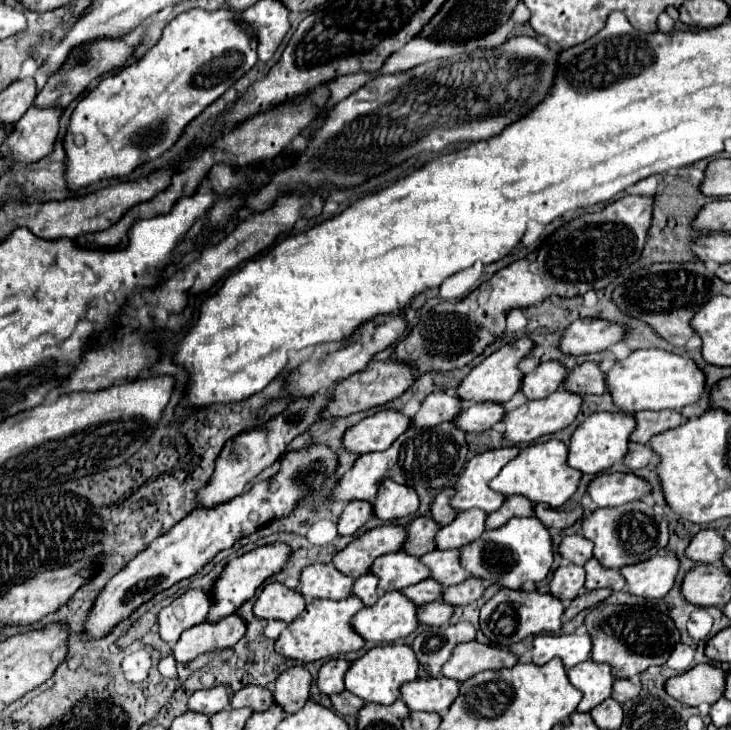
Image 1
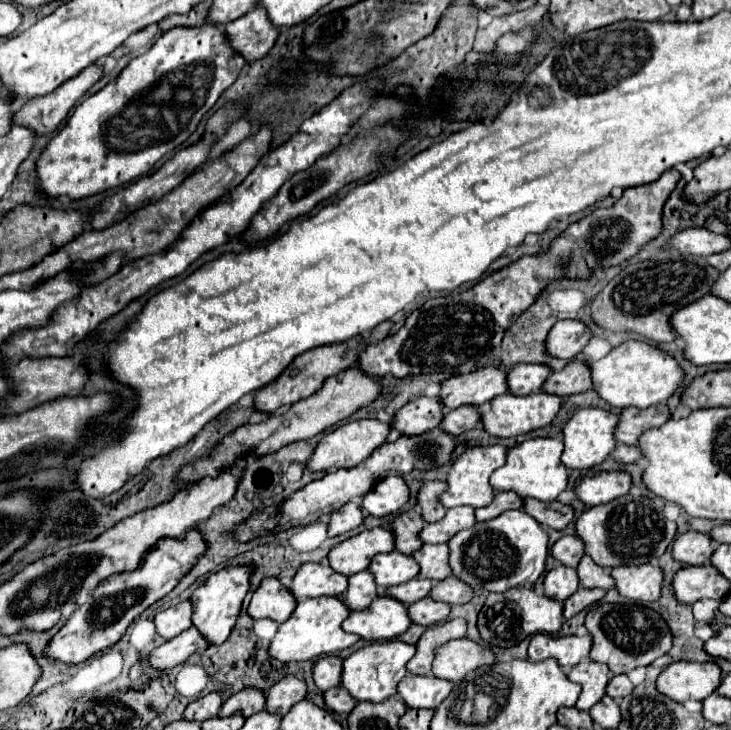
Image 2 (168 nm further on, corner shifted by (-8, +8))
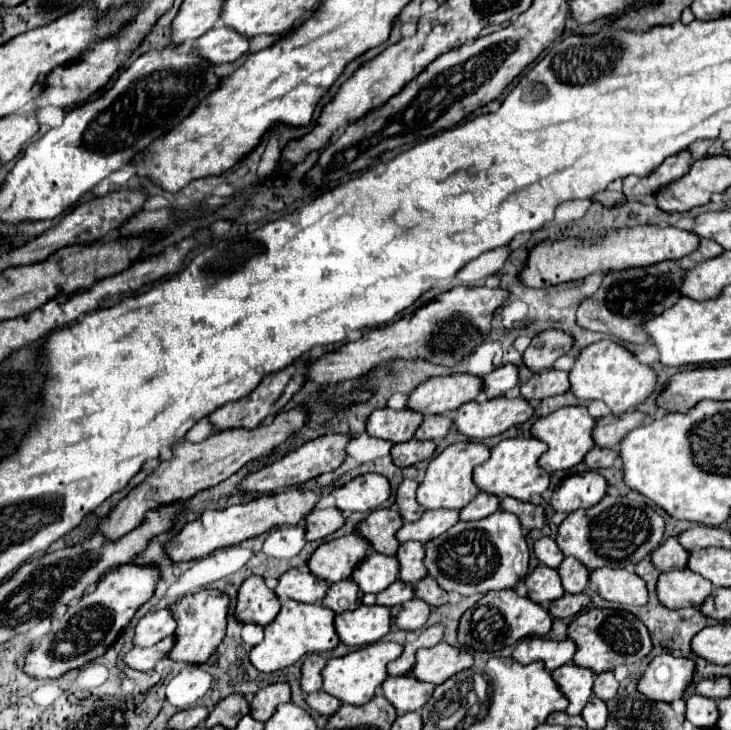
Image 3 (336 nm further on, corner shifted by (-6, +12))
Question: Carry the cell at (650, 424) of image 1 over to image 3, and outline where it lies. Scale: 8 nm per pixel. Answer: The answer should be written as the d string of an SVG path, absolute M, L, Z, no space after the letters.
M629 410L629 412L623 412L621 416L607 414L607 416L599 418L597 426L593 430L595 444L605 446L605 448L617 448L621 444L621 440L633 428L637 428L645 422L645 418L647 418L647 414L639 412L639 410Z

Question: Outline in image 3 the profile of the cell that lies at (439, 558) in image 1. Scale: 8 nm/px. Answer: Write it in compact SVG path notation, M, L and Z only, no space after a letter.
M405 542L401 544L397 552L397 560L401 564L401 580L409 580L411 584L417 584L421 578L427 576L427 568L423 564L425 560L425 546L421 542Z

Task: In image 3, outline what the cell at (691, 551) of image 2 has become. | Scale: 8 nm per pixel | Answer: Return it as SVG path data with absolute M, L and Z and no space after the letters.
M671 536L671 538L667 538L667 540L651 554L651 562L653 562L661 572L681 570L681 568L685 568L687 562L689 562L689 550L679 544L679 538L677 538L677 536Z

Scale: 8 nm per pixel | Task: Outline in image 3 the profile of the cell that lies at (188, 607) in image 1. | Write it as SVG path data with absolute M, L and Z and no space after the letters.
M157 610L143 616L135 628L135 646L153 646L159 640L171 636L177 628L177 622L171 610Z

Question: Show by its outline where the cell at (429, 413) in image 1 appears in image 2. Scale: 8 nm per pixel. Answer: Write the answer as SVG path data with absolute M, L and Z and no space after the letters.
M419 398L397 410L391 428L401 436L419 436L437 428L443 420L443 404L439 398Z

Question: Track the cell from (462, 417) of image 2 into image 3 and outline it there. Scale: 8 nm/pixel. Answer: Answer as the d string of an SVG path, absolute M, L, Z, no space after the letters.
M435 414L427 416L423 424L417 428L415 438L417 440L441 440L453 430L453 418L449 414Z

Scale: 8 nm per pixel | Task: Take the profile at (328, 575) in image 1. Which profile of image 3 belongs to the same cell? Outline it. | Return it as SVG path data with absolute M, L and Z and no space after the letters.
M291 568L279 578L275 594L281 600L289 598L297 602L321 602L327 590L329 590L329 584L323 578L311 574L309 570L301 572L299 568Z

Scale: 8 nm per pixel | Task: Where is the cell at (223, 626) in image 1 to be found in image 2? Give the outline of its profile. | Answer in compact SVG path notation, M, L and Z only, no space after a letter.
M191 626L179 636L161 644L159 648L153 648L147 656L147 662L155 670L167 670L177 664L183 664L191 654L195 654L197 650L205 650L207 646L207 640Z

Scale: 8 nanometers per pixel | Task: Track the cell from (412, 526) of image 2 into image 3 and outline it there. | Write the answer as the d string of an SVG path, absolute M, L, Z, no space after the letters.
M383 508L383 510L375 510L367 516L367 520L363 520L357 526L357 532L367 538L373 546L375 552L393 556L399 550L399 540L397 540L397 530L403 526L403 518L397 510L391 508Z

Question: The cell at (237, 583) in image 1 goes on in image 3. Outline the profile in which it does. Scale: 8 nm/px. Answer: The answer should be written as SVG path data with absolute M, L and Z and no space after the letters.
M201 590L171 604L169 610L177 620L177 630L175 630L175 648L171 650L169 658L181 662L195 662L195 664L205 662L225 638L229 604L231 600L223 590Z

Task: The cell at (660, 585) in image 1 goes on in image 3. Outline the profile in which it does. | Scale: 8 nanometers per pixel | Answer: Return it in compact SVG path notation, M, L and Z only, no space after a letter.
M597 568L591 572L589 582L595 584L599 596L609 602L643 606L649 600L645 580L625 568Z

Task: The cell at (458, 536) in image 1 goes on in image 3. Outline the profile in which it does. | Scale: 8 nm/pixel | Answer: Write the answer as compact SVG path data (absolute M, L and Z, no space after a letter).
M447 508L427 510L421 516L421 520L411 522L411 524L403 524L403 528L397 532L397 538L399 538L399 542L417 540L417 542L427 544L429 540L445 534L457 522L459 522L457 510L447 510Z

